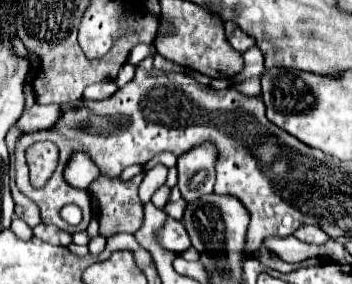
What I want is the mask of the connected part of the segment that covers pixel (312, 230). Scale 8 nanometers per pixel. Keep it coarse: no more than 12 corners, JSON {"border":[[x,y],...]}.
{"border":[[301,226],[293,236],[301,242],[323,244],[329,236],[315,226]]}

